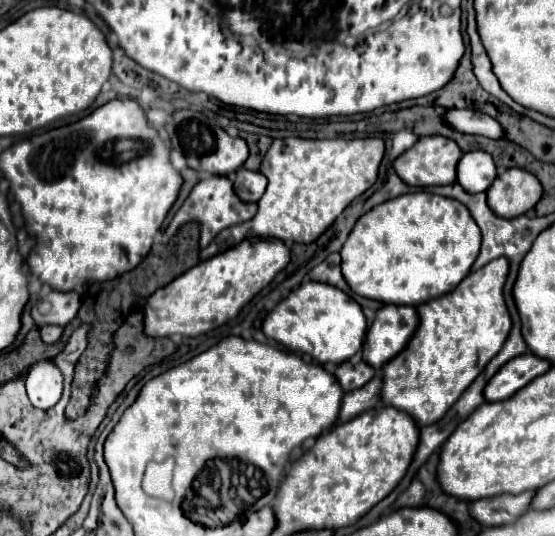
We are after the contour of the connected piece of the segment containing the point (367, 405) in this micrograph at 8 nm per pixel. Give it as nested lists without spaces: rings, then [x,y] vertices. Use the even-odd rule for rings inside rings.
[[[374,376],[372,382],[344,394],[340,406],[340,420],[348,422],[366,410],[372,410],[378,402],[380,402],[380,376]]]

